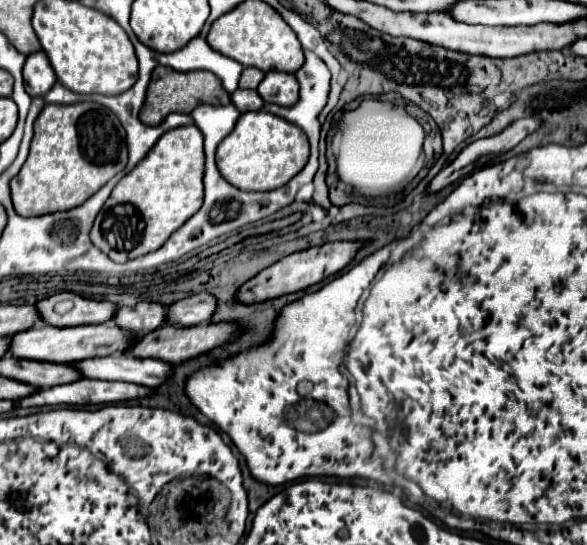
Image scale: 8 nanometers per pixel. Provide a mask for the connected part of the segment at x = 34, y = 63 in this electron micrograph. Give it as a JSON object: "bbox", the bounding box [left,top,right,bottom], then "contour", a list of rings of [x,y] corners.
{"bbox":[24,51,56,97],"contour":[[[42,51],[26,57],[24,83],[26,83],[26,93],[30,97],[42,97],[56,83],[56,73]]]}

